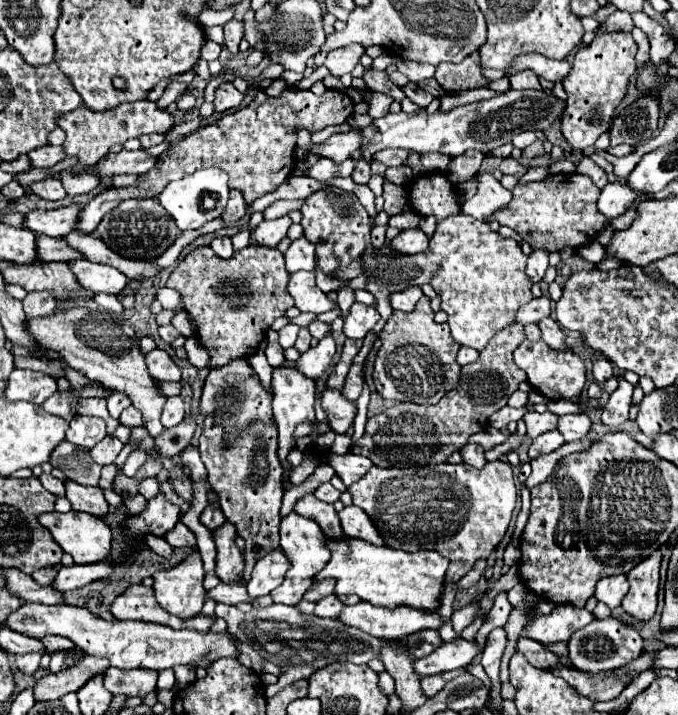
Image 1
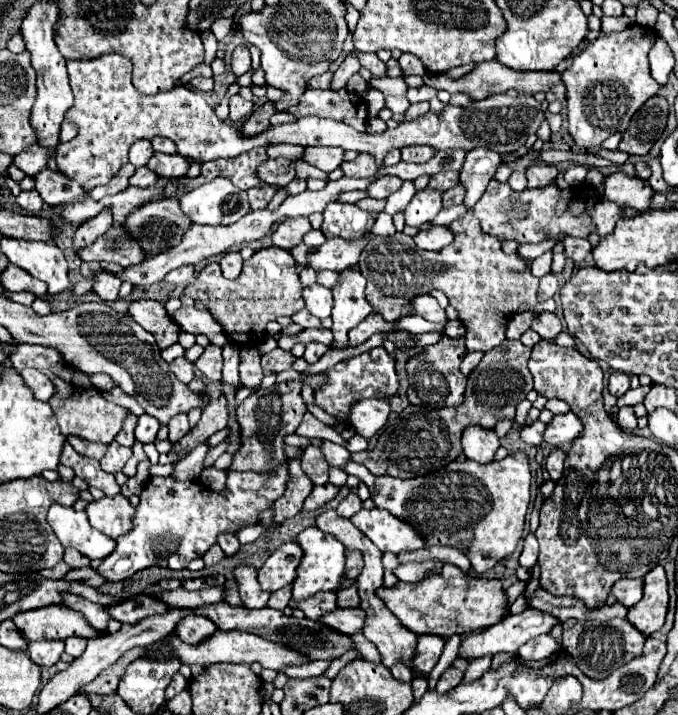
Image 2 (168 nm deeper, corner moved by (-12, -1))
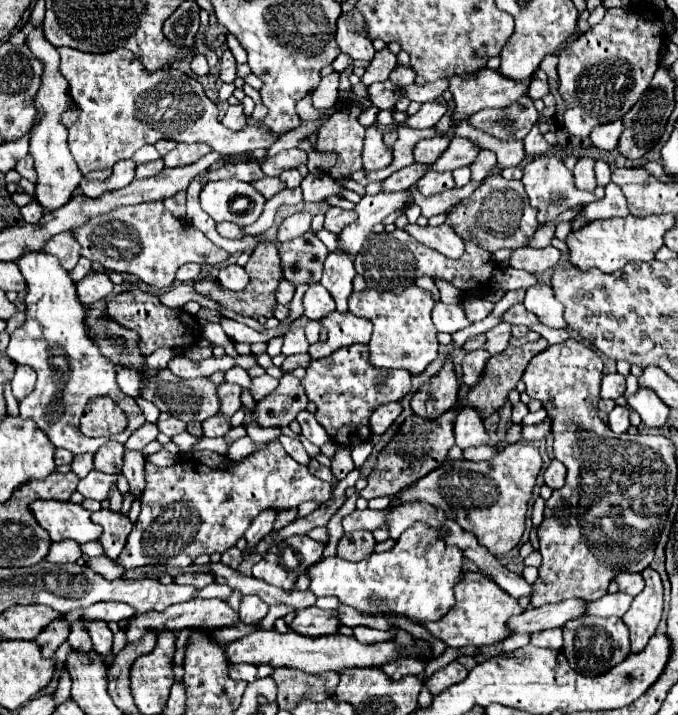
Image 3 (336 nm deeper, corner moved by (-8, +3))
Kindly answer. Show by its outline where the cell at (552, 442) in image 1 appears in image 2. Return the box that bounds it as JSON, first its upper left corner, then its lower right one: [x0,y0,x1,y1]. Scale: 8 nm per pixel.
[546,448,566,482]

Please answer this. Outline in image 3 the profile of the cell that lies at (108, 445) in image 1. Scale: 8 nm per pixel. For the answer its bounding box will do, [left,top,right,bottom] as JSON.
[94,440,124,474]

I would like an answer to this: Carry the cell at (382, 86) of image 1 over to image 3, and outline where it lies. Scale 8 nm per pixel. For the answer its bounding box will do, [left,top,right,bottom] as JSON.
[336,10,376,62]

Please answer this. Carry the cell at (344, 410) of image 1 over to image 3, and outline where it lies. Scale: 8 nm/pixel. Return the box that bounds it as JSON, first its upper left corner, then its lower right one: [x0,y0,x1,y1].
[370,402,402,434]

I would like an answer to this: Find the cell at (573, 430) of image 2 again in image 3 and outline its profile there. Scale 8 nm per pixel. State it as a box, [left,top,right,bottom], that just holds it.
[522,418,552,442]

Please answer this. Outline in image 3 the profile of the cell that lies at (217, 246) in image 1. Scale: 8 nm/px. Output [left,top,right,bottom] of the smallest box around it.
[218,264,248,290]

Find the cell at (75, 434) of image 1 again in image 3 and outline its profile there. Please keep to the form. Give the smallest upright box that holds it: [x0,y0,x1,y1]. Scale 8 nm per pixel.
[72,454,94,478]

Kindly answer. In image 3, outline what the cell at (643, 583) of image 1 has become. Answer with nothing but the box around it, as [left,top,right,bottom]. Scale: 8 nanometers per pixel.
[622,568,662,652]

